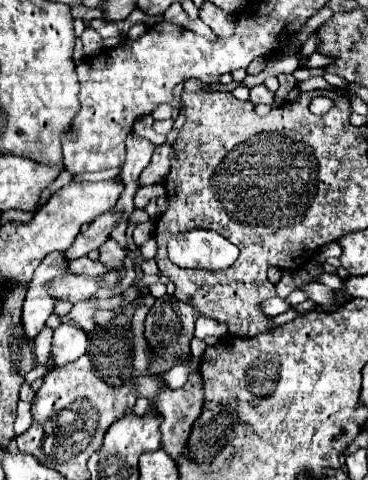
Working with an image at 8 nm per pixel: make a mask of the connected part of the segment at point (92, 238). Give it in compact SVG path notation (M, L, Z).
M104 212L100 214L96 220L90 222L90 226L80 232L74 240L74 244L64 252L66 258L80 258L80 256L88 256L90 250L100 248L100 244L104 244L104 240L110 238L110 230L122 220L122 212Z

